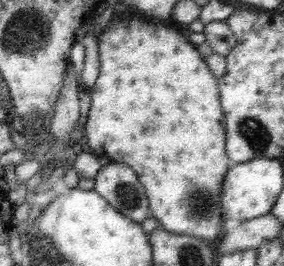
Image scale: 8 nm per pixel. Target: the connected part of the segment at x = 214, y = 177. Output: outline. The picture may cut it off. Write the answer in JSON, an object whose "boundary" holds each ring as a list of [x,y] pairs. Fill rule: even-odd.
{"boundary":[[[133,17],[131,19],[122,19],[120,22],[109,24],[104,30],[98,31],[99,37],[99,61],[101,74],[99,80],[95,84],[91,92],[91,110],[87,116],[87,124],[85,131],[87,132],[87,140],[89,140],[89,151],[97,156],[107,156],[113,162],[123,162],[127,166],[131,166],[131,170],[135,172],[137,179],[144,187],[148,198],[149,210],[151,216],[158,220],[158,225],[173,232],[173,234],[187,234],[187,236],[195,236],[203,242],[214,245],[223,236],[223,207],[221,207],[221,194],[223,194],[224,181],[229,169],[229,157],[226,152],[226,133],[221,103],[220,92],[218,87],[218,78],[215,78],[209,70],[209,66],[205,62],[204,57],[199,53],[196,45],[191,44],[185,36],[183,36],[175,28],[159,23],[144,21],[141,18]]]}

